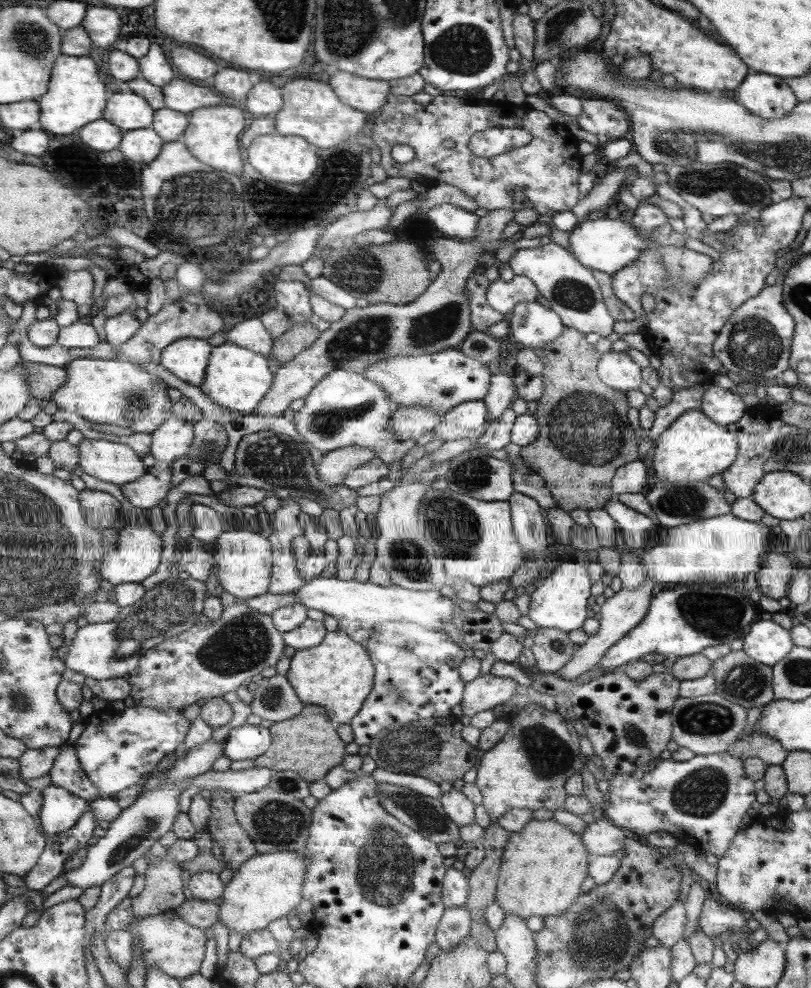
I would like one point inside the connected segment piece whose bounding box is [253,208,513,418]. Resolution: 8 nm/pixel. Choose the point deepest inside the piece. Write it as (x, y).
(439, 318)

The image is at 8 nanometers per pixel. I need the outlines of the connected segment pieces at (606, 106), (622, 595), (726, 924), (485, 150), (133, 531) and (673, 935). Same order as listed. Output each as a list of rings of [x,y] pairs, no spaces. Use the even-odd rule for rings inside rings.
[[[582,97],[581,112],[576,116],[581,130],[604,134],[609,140],[629,138],[630,116],[615,103],[597,97]]]
[[[645,578],[645,583],[639,588],[635,590],[620,589],[609,598],[606,598],[604,603],[598,609],[595,609],[599,623],[598,631],[594,635],[588,636],[585,642],[579,645],[578,650],[575,651],[574,658],[570,659],[562,670],[557,671],[555,675],[570,682],[575,680],[577,676],[581,676],[583,672],[596,668],[612,645],[629,634],[631,630],[642,622],[642,618],[646,615],[647,607],[650,606],[651,588],[653,588],[654,584],[651,579]]]
[[[710,896],[706,897],[698,920],[701,932],[712,937],[722,932],[741,932],[741,926],[745,926],[745,918],[737,910],[711,900]]]
[[[489,127],[474,131],[468,143],[471,154],[491,158],[524,147],[531,139],[531,133],[521,127]]]
[[[127,526],[121,532],[121,540],[118,547],[105,556],[102,563],[102,579],[117,586],[125,583],[140,583],[153,576],[161,564],[163,554],[163,540],[161,536],[151,528],[143,526]]]
[[[677,901],[655,920],[651,935],[657,939],[660,946],[670,950],[671,946],[683,939],[683,923],[685,923],[685,909],[683,902]]]

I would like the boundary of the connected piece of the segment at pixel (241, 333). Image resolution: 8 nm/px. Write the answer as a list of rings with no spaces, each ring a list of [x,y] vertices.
[[[248,318],[236,324],[226,338],[229,342],[248,348],[261,356],[267,356],[272,345],[272,338],[258,318]]]

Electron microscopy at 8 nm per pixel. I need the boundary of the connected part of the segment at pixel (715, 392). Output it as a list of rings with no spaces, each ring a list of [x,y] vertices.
[[[711,384],[702,396],[699,410],[706,413],[714,424],[726,427],[742,419],[745,406],[739,396],[731,394],[731,390]]]

